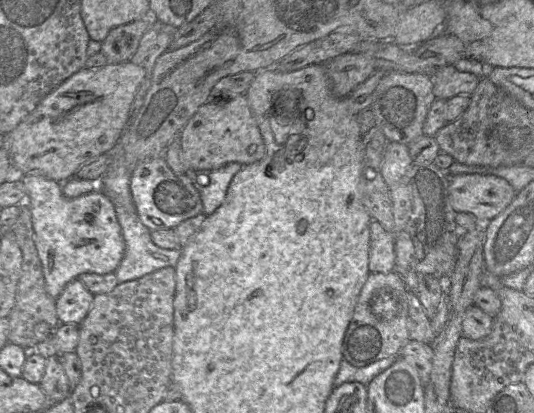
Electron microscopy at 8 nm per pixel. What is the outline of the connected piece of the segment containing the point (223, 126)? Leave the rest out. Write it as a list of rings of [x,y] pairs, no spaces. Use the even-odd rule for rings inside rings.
[[[245,94],[218,103],[209,99],[189,119],[179,136],[183,157],[196,172],[208,172],[230,162],[248,165],[265,154],[263,138]]]

